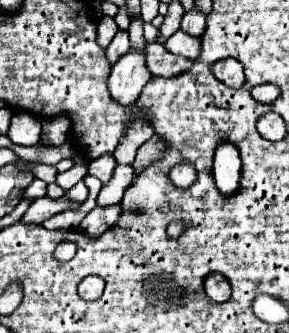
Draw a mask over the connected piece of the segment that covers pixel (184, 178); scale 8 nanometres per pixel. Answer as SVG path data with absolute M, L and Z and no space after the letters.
M180 165L170 171L170 179L178 187L190 187L196 181L196 171L192 165Z

